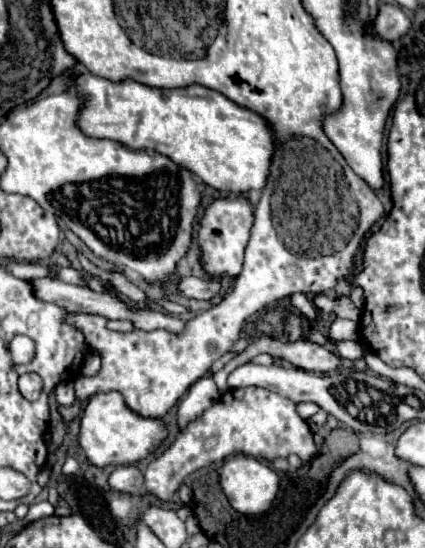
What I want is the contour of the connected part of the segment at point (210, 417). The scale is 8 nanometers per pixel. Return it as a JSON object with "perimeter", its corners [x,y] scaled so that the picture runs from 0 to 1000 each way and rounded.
{"perimeter":[[[607,704],[560,708],[532,715],[513,734],[480,748],[475,759],[447,770],[438,785],[424,785],[409,810],[348,847],[339,861],[339,898],[395,916],[442,865],[504,843],[536,839],[551,828],[626,836],[635,843],[696,828],[711,836],[711,843],[729,843],[748,828],[748,814],[725,770],[701,759],[687,730]]]}

